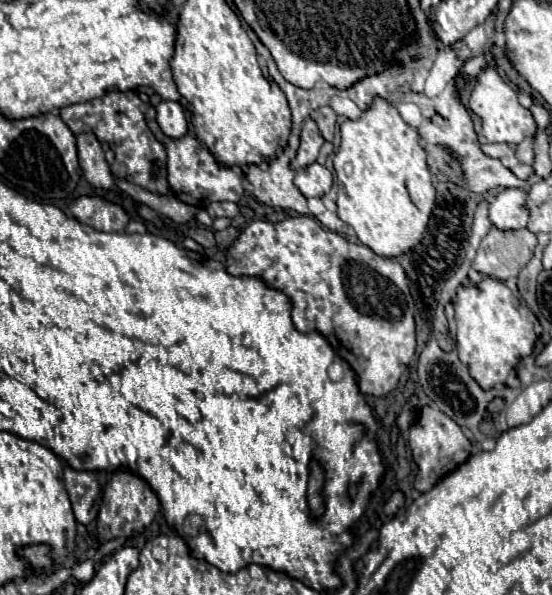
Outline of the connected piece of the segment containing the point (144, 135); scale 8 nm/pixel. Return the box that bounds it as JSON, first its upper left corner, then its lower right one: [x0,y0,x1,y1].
[60,92,170,194]

